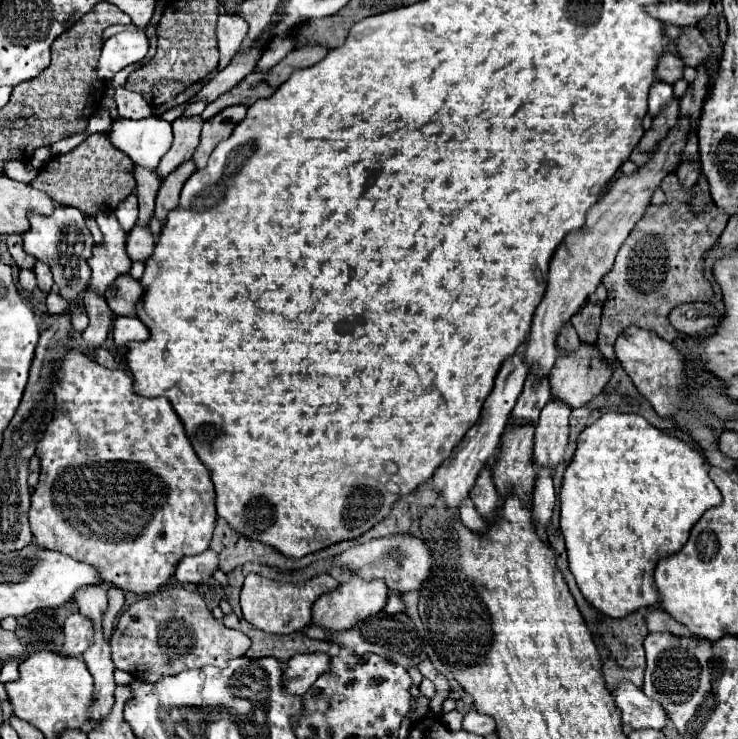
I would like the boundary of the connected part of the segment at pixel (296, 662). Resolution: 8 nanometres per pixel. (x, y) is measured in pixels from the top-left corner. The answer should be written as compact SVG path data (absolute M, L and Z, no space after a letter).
M310 653L310 655L294 655L282 677L282 687L290 695L304 695L312 683L326 673L330 667L330 655L326 653Z

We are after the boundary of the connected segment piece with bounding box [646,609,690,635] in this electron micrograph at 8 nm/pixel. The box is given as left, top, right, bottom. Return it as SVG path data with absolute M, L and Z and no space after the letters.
M654 609L646 615L646 623L648 623L648 631L672 631L678 635L690 635L688 629L684 625L680 625L678 621L674 621L666 611L662 609Z

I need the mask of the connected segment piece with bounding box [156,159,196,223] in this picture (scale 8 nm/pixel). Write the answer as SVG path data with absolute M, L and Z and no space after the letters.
M186 161L182 163L178 169L174 169L174 173L170 173L170 177L166 177L158 189L156 195L156 217L164 223L168 211L172 211L174 207L178 207L178 199L180 199L180 191L182 185L186 183L186 179L196 171L194 161Z

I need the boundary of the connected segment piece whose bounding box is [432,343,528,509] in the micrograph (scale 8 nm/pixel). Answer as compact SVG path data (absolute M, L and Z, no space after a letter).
M522 343L522 347L516 349L514 355L510 355L498 375L496 375L496 383L494 383L494 389L492 393L488 395L488 401L484 403L482 407L482 413L480 413L480 419L478 423L464 435L464 439L460 441L460 445L452 451L452 455L436 469L434 477L432 477L432 485L434 489L440 491L444 503L452 509L456 509L460 505L462 499L468 497L480 469L486 465L486 461L496 453L498 449L498 443L500 443L500 437L502 437L502 431L506 429L508 425L508 419L510 419L510 413L516 405L516 397L522 393L522 387L524 387L524 381L526 381L526 375L528 375L528 369L526 369L526 361L522 361L522 349L526 349L526 343Z

